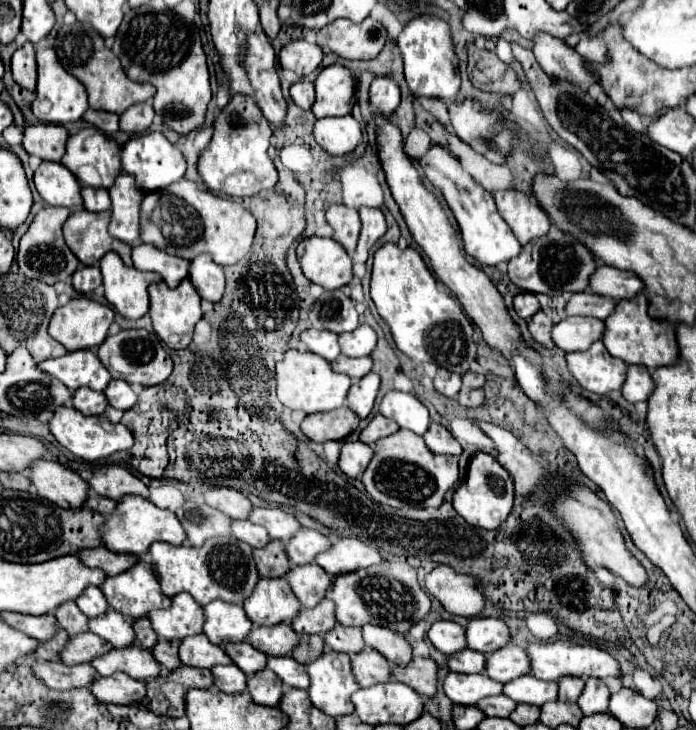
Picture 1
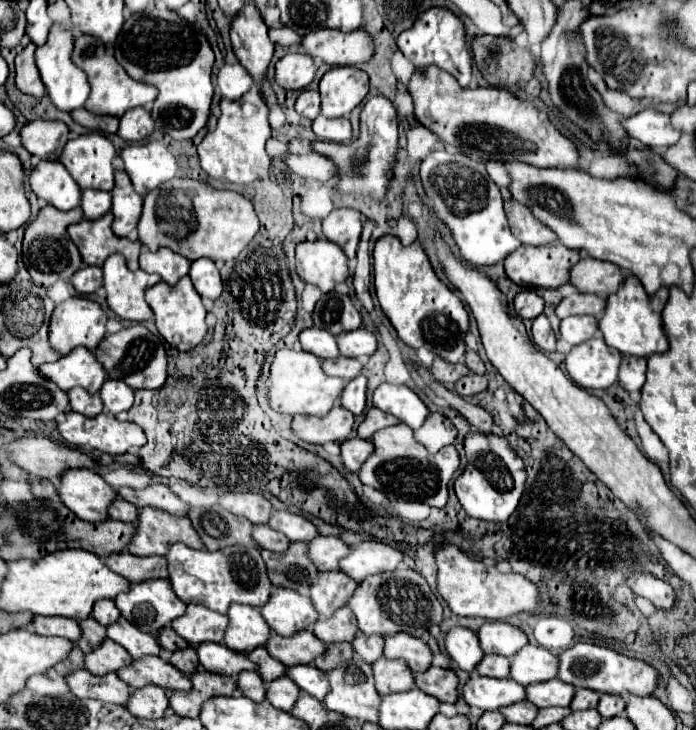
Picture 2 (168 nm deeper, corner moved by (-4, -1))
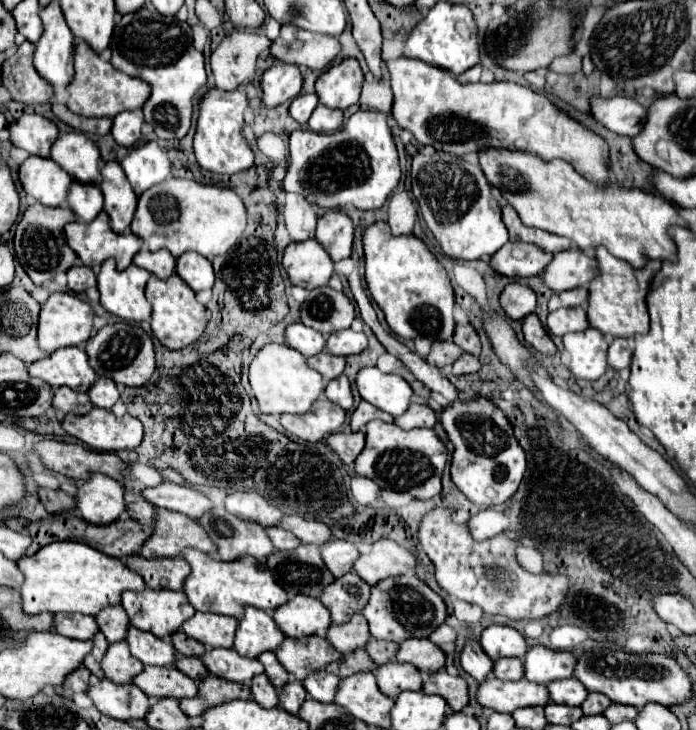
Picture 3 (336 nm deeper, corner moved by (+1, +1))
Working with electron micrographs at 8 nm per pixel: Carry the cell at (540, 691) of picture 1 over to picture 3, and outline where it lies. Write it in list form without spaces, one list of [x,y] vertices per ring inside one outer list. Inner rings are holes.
[[[575,678],[555,680],[547,684],[547,690],[553,702],[567,706],[581,706],[581,702],[585,702],[585,698],[589,696],[589,690],[585,690],[585,686],[581,686],[581,682],[577,682]]]

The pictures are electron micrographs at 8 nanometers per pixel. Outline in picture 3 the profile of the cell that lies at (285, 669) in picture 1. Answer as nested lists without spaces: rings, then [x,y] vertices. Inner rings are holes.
[[[321,670],[321,672],[315,672],[315,674],[307,676],[303,680],[303,686],[311,694],[311,698],[329,704],[329,702],[335,700],[335,692],[337,692],[337,682],[339,680],[341,678],[329,674],[327,670]]]

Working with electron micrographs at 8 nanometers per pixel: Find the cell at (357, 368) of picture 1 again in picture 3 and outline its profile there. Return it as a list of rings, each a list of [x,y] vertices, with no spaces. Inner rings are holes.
[[[319,352],[319,354],[311,356],[311,358],[307,358],[307,364],[309,364],[309,368],[317,370],[325,380],[333,380],[333,378],[337,378],[337,376],[343,374],[345,358]]]

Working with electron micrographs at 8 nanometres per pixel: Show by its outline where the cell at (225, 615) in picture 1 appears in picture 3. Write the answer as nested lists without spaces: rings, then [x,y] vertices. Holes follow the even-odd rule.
[[[245,608],[245,616],[239,620],[239,628],[235,634],[235,650],[245,656],[245,658],[257,658],[263,652],[275,652],[285,640],[285,634],[281,634],[281,630],[277,628],[277,624],[273,622],[273,616],[265,610],[259,608]]]

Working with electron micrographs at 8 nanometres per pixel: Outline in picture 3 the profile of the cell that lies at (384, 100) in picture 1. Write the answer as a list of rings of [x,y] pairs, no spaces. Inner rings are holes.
[[[373,110],[355,112],[347,124],[333,134],[315,134],[313,130],[293,130],[289,138],[289,166],[283,178],[285,192],[295,192],[307,198],[317,208],[345,208],[353,206],[359,210],[377,210],[385,204],[387,196],[397,188],[401,178],[397,148],[387,126],[387,114]]]

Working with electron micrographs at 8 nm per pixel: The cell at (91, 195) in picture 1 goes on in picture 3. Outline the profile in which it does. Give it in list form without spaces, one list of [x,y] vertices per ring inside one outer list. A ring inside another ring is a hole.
[[[71,182],[67,204],[79,220],[91,222],[103,210],[103,194],[99,186],[85,186],[81,182]]]

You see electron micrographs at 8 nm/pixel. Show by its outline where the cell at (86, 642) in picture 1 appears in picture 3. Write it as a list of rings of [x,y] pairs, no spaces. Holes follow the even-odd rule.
[[[125,640],[115,642],[109,646],[101,668],[105,670],[107,678],[113,680],[115,684],[133,684],[133,678],[137,674],[141,674],[141,662],[137,662],[137,658],[133,658],[133,654],[129,654],[129,646]]]

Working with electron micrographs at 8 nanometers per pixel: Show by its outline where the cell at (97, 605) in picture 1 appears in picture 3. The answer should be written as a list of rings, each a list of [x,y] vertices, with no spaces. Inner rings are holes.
[[[109,606],[101,610],[95,618],[97,618],[101,632],[109,640],[109,644],[125,640],[125,630],[129,630],[131,624],[129,624],[129,616],[125,614],[123,606]]]

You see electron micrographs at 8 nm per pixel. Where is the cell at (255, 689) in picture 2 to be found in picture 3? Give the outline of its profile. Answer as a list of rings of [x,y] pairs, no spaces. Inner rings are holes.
[[[259,674],[253,678],[251,692],[253,692],[253,700],[257,704],[261,704],[263,708],[275,708],[277,706],[277,690],[269,682],[267,674]]]

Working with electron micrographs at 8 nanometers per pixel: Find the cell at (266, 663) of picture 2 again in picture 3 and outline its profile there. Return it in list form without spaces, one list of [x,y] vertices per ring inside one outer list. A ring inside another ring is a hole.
[[[265,652],[263,656],[259,656],[259,660],[263,662],[263,666],[265,666],[265,674],[269,676],[271,684],[273,684],[277,690],[281,690],[281,686],[285,686],[285,684],[289,682],[289,674],[287,674],[287,670],[279,664],[279,660],[275,658],[273,652]]]

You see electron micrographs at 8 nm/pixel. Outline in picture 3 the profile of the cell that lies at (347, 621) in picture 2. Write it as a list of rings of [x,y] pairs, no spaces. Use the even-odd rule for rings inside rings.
[[[355,614],[349,624],[333,624],[327,630],[327,640],[341,652],[341,654],[351,654],[357,648],[365,648],[369,642],[369,624],[361,614]]]

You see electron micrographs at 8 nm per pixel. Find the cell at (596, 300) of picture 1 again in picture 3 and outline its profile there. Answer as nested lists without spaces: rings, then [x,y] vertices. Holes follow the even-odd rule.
[[[577,288],[577,290],[567,290],[567,292],[561,292],[561,294],[553,294],[551,300],[549,300],[549,310],[557,310],[557,308],[571,308],[571,306],[587,306],[587,288]]]

